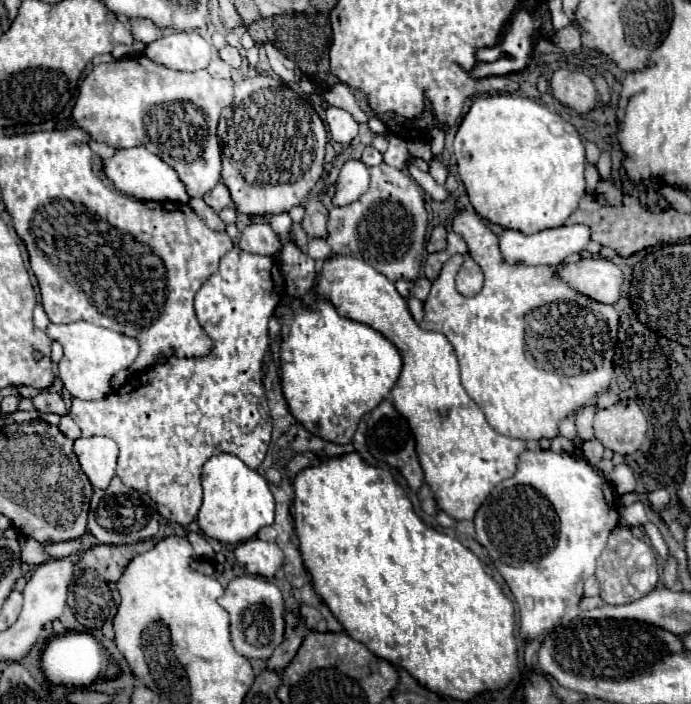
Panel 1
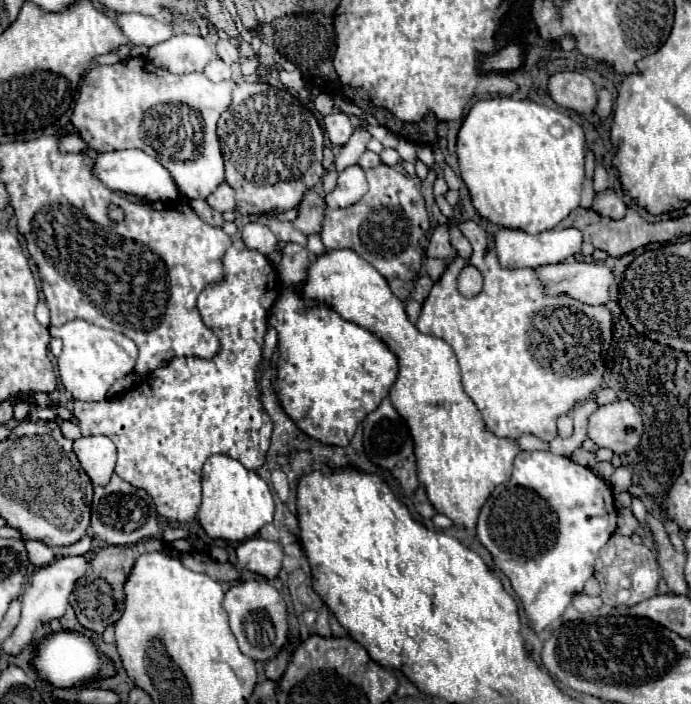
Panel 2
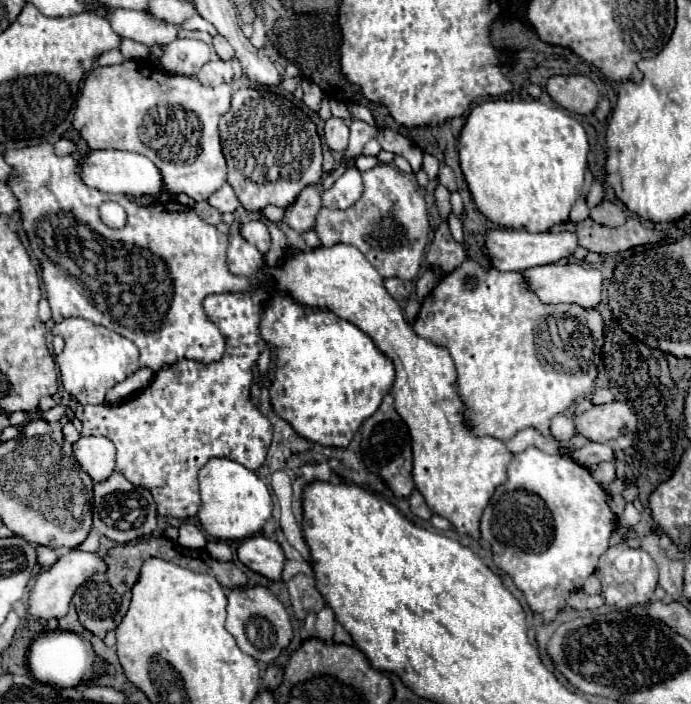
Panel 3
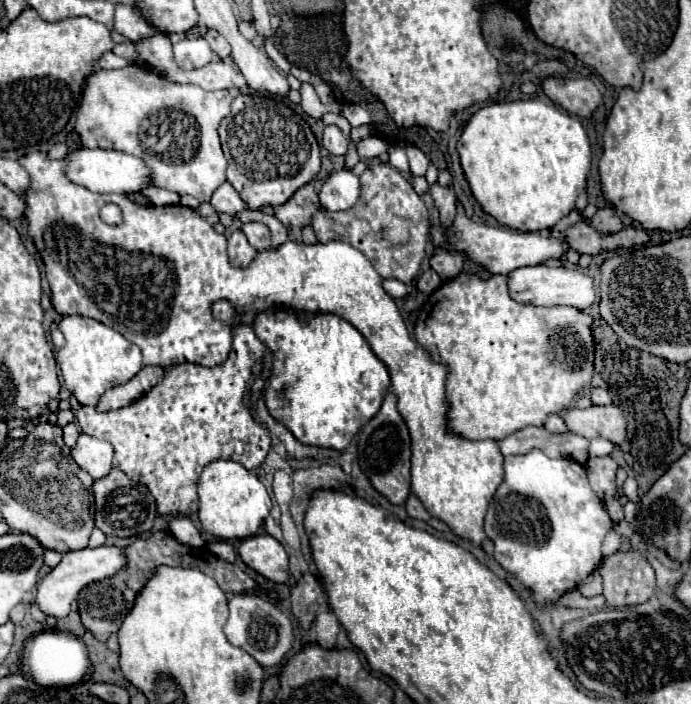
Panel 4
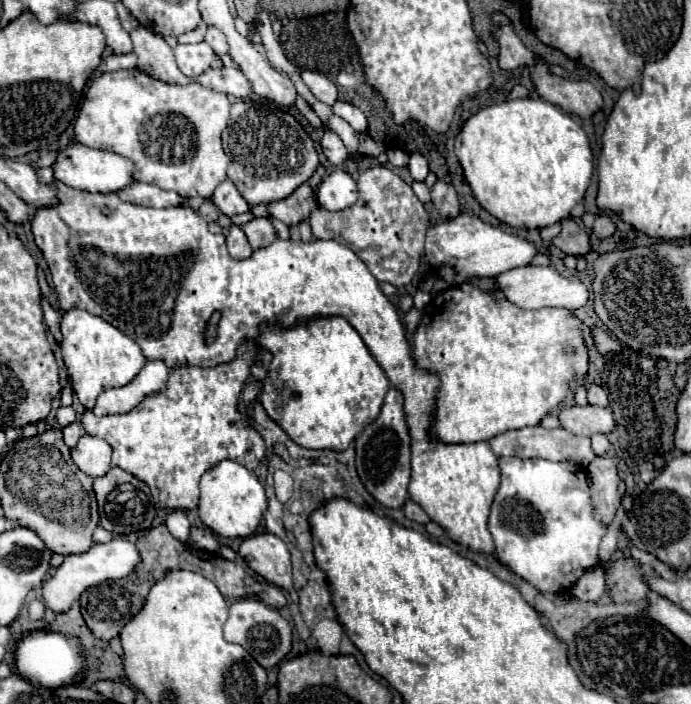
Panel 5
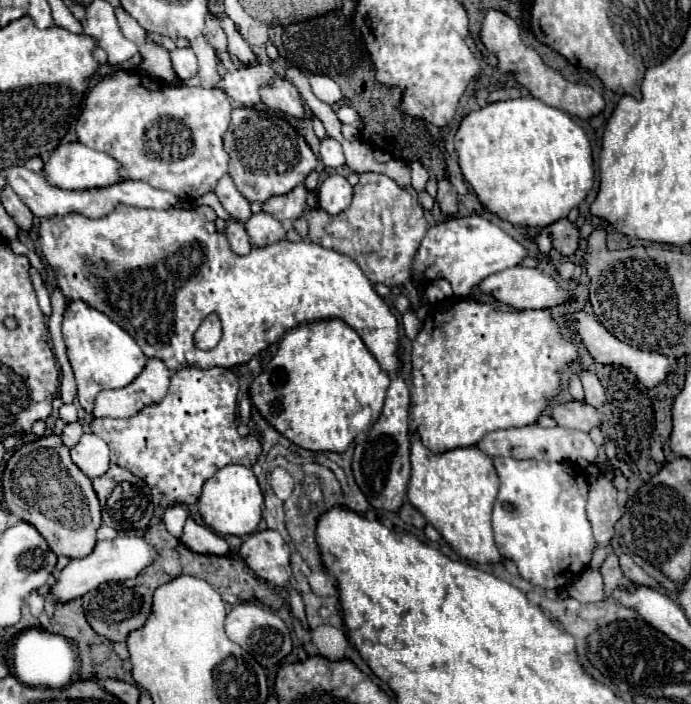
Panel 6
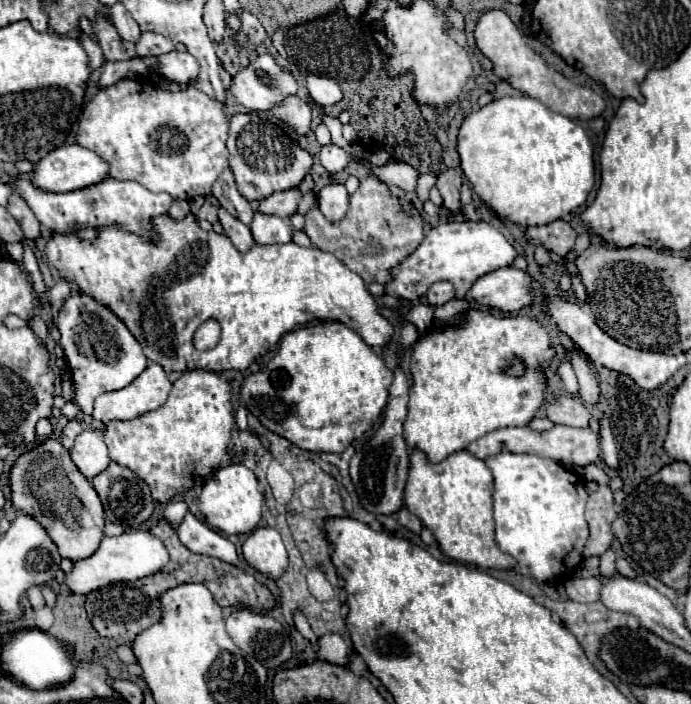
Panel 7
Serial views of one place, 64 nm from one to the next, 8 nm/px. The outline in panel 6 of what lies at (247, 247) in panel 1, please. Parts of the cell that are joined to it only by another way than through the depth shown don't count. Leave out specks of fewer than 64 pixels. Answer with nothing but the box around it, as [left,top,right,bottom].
[244,212,286,248]

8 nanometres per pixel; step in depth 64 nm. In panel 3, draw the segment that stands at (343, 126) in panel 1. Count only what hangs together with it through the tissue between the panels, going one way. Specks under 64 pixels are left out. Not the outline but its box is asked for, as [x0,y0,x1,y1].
[324,118,348,152]

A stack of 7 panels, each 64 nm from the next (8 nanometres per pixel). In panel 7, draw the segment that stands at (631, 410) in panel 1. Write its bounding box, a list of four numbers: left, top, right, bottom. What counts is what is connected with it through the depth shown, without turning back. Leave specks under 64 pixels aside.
[546,396,592,428]

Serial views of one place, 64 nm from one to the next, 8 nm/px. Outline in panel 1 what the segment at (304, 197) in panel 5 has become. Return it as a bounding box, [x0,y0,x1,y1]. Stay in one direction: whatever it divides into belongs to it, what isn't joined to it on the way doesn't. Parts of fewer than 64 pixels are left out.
[302,198,328,238]

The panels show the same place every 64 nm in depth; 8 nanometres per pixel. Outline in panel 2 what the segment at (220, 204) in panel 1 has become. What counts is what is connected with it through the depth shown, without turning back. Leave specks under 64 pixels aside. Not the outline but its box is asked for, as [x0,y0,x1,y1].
[206,182,236,212]

